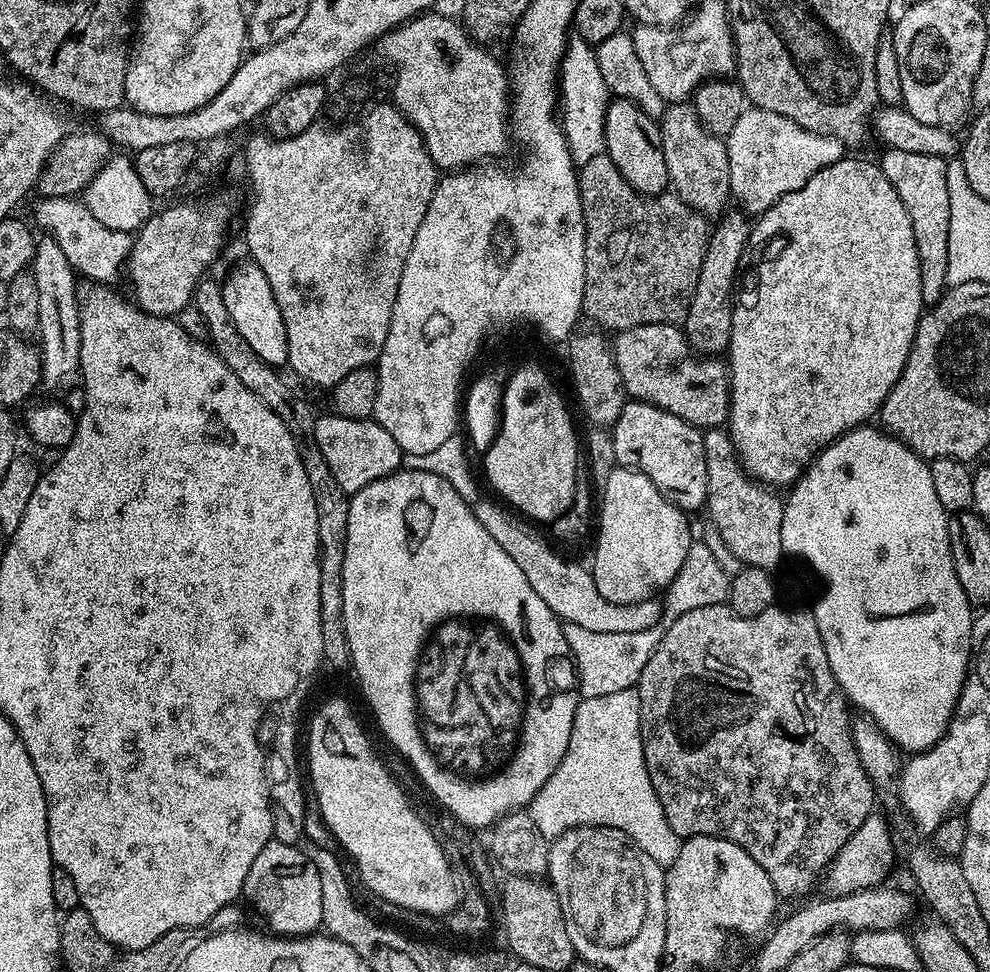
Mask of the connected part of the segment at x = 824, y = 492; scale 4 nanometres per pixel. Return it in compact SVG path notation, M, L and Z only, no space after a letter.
M872 427L854 428L846 435L838 437L833 444L820 451L820 455L809 464L808 471L791 485L789 492L792 493L786 496L782 514L782 546L785 557L793 556L798 563L805 564L820 583L814 615L818 622L818 630L822 634L822 646L826 646L830 670L849 705L856 707L857 704L867 719L875 720L877 726L892 739L892 743L901 753L915 754L927 752L936 745L943 738L944 731L948 729L948 723L952 720L972 659L974 608L968 603L962 590L962 582L958 582L958 574L954 570L948 533L950 514L942 506L942 502L938 502L938 494L934 494L934 478L930 478L929 461L910 450L895 436L889 436L879 427Z

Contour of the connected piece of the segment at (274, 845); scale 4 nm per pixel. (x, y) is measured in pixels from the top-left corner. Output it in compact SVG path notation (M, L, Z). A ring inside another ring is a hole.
M276 839L262 846L258 858L246 874L243 899L256 907L256 912L277 936L310 936L322 925L322 882L318 870L303 847L287 845Z

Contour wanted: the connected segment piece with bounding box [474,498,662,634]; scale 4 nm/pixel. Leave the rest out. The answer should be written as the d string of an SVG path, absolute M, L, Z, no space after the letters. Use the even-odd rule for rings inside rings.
M481 499L475 505L474 511L478 522L486 526L486 534L518 562L522 569L522 574L526 574L526 582L534 586L534 591L546 606L556 616L559 616L564 624L582 626L586 630L598 630L598 634L634 634L638 630L650 630L650 626L661 623L662 604L659 599L653 598L634 602L633 604L615 604L602 594L598 594L598 586L594 582L591 571L580 564L571 564L568 560L556 556L556 552L551 548L553 545L547 539L535 536L532 532L527 532L520 524L508 520L508 516L496 504Z

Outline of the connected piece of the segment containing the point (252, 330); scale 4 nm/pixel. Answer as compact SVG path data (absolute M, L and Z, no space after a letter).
M245 262L237 266L232 276L232 290L224 292L224 301L226 310L230 310L230 322L234 322L250 350L266 364L287 365L286 322L282 322L282 310L278 310L278 302L274 302L274 290L270 290L270 282L266 282L266 274L262 274L257 264Z

